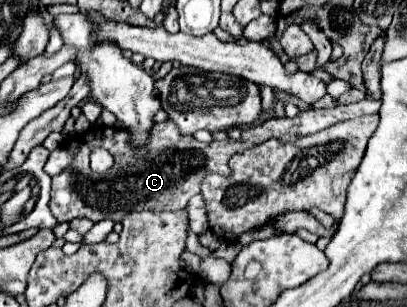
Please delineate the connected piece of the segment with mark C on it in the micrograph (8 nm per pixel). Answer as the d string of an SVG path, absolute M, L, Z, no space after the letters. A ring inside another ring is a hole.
M364 99L360 103L350 103L350 105L336 105L332 109L304 109L300 111L298 117L294 119L288 119L288 117L282 117L282 119L268 119L260 125L252 125L248 129L242 131L242 137L238 141L234 139L226 139L226 141L212 141L212 143L200 143L196 141L194 137L186 137L178 131L178 127L174 127L172 121L164 121L164 123L156 123L152 133L150 133L150 141L140 147L140 149L134 149L130 143L128 143L128 133L120 127L104 127L104 125L92 125L88 131L84 133L78 133L76 137L64 141L62 147L66 147L72 155L74 155L74 161L70 163L70 167L66 167L66 171L62 171L60 175L52 177L52 199L50 199L50 211L52 215L56 217L58 223L64 223L64 221L72 221L76 217L86 217L94 223L110 217L112 221L122 221L130 211L154 211L154 213L162 213L162 211L178 211L178 209L184 209L188 199L194 197L196 193L200 193L200 183L202 179L208 175L208 173L230 173L228 169L228 159L236 153L242 153L254 145L260 145L268 139L280 139L280 141L294 141L296 137L300 135L312 135L316 131L322 131L326 127L332 127L334 123L340 123L340 121L346 121L346 119L354 119L354 117L362 117L362 115L368 115L368 113L378 113L380 111L380 99ZM94 147L104 147L112 153L114 157L114 167L102 177L102 175L94 175L88 167L88 155Z

